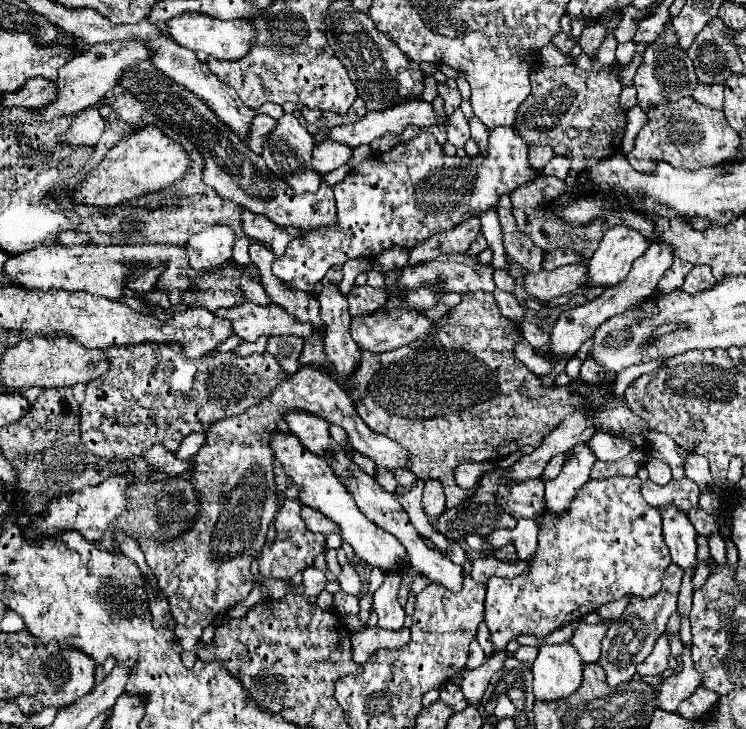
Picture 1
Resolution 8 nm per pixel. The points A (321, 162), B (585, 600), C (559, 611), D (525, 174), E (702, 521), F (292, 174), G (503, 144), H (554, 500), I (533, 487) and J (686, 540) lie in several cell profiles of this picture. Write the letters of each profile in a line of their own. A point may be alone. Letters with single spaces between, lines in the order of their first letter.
A
B C
D G
E
F
H
I
J

